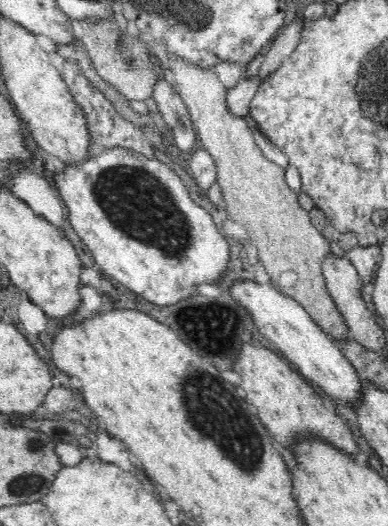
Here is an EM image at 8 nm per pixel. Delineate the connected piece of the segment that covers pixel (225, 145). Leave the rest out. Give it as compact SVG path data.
M166 53L165 56L167 62L170 63L172 83L175 84L175 89L190 112L200 145L213 157L217 182L221 187L227 215L230 215L234 222L240 223L246 228L248 239L251 239L256 246L257 258L262 262L266 274L270 276L272 284L277 287L279 293L294 299L302 306L310 318L332 340L337 341L338 344L348 341L348 338L351 337L349 328L331 299L323 278L322 267L326 254L331 252L331 241L324 238L320 234L320 230L310 222L308 211L303 209L298 202L298 194L286 184L285 169L274 164L262 154L254 142L254 133L250 129L247 118L236 116L228 110L227 89L222 85L213 69L196 67L174 54Z

